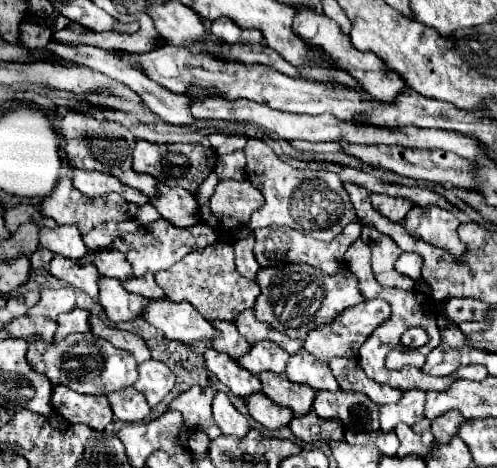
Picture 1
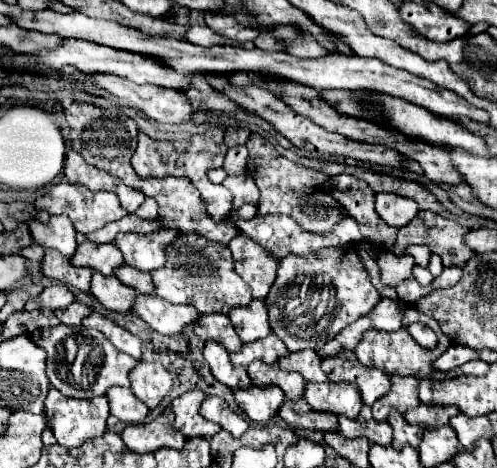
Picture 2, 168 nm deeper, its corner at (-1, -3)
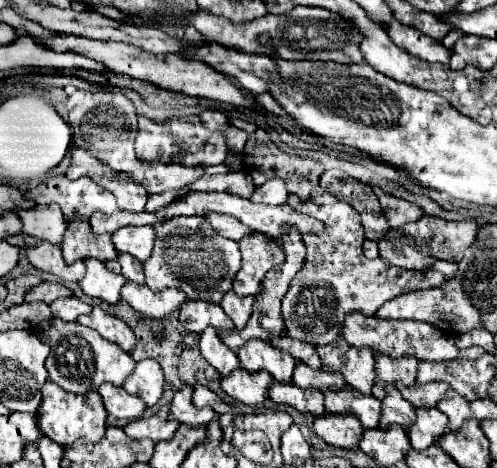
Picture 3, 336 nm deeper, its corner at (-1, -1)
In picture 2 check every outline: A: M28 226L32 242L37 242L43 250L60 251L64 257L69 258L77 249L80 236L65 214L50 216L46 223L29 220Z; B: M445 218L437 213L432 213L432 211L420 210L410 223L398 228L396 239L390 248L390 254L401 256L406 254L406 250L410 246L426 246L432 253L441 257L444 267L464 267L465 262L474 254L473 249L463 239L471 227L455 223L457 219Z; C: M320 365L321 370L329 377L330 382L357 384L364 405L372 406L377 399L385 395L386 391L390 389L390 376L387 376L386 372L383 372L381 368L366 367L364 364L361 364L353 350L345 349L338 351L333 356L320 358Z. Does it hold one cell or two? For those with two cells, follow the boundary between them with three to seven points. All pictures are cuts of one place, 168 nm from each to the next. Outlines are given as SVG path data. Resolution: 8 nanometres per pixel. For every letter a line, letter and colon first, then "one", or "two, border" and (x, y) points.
A: one
B: one
C: one

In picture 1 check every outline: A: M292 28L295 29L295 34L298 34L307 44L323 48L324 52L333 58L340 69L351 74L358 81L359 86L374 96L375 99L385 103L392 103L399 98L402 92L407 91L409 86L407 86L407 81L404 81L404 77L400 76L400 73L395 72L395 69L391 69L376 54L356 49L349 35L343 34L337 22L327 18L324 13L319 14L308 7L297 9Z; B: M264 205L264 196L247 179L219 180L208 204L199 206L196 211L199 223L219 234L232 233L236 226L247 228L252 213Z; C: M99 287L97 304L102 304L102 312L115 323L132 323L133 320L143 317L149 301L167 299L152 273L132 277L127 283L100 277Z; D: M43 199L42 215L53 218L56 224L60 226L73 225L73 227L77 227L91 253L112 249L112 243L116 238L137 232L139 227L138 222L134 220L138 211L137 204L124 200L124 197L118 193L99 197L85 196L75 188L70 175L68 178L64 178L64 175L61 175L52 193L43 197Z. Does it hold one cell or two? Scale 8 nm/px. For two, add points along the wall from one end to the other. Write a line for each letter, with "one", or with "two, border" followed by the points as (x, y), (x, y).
A: one
B: one
C: two, border (122, 283), (125, 288), (139, 293), (149, 300)
D: two, border (133, 219), (98, 223), (83, 235)

